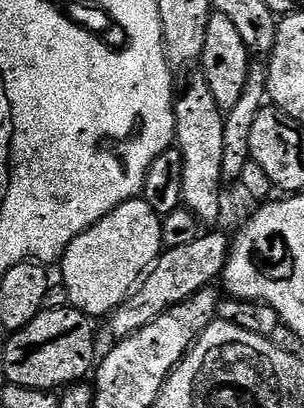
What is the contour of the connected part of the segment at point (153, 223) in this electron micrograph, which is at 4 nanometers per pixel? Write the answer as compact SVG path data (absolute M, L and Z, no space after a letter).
M137 196L123 202L118 208L114 208L114 212L98 220L98 224L74 238L64 249L63 259L59 263L60 274L64 277L64 290L68 293L67 305L73 310L81 310L92 320L100 317L103 319L118 309L162 253L161 219L161 215L156 214L154 208L144 202L143 197Z

